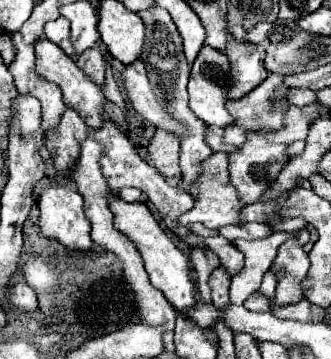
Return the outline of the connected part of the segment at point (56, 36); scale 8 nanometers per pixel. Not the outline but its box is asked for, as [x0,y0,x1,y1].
[44,16,76,56]

